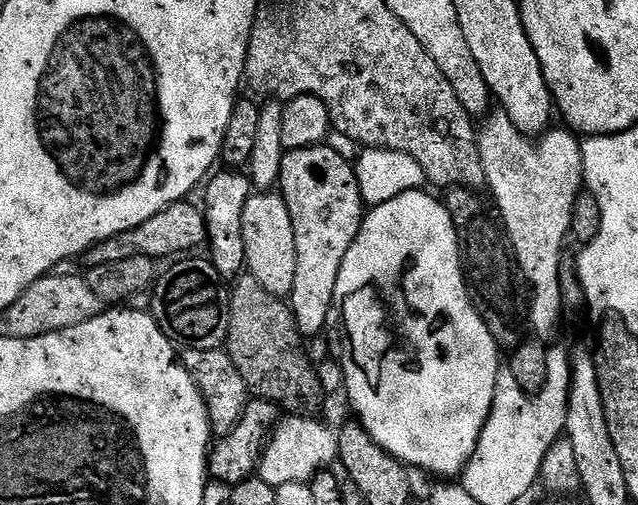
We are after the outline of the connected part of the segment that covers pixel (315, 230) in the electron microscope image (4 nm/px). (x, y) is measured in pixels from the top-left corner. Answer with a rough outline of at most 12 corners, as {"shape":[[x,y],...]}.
{"shape":[[328,143],[288,150],[279,192],[295,227],[287,301],[312,339],[367,206]]}

